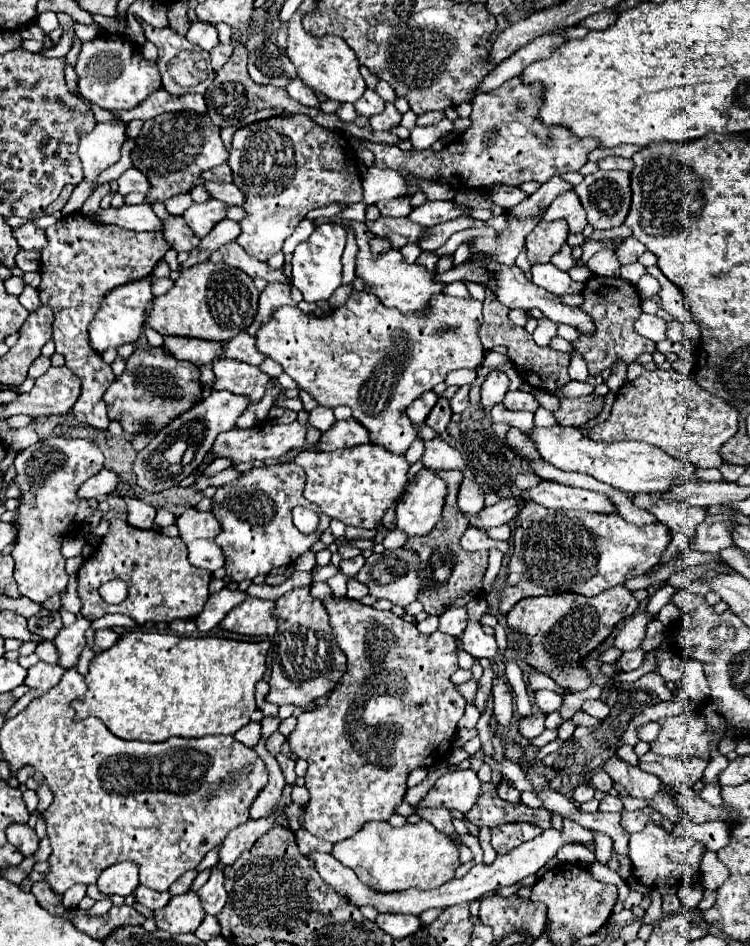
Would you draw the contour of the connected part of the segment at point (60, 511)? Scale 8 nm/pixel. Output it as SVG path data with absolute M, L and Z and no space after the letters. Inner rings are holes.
M46 438L38 440L34 446L22 450L14 466L18 470L16 482L22 490L22 504L18 508L18 540L12 550L16 562L14 580L22 596L44 602L46 598L60 594L68 586L68 574L64 570L66 558L60 554L62 540L78 528L84 518L92 516L94 510L86 500L76 496L78 486L98 474L104 466L104 456L100 448L90 440L68 440L68 438Z

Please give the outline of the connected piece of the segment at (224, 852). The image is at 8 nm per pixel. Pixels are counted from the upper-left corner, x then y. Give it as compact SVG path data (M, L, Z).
M266 816L266 818L260 818L260 820L248 820L244 824L240 824L220 844L218 862L224 864L224 866L230 866L244 850L248 850L262 834L266 834L274 826L288 826L288 822L286 822L286 818Z

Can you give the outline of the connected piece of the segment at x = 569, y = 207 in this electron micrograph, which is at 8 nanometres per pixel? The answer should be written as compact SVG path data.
M574 190L558 196L542 216L542 220L560 220L560 218L564 218L568 222L570 234L582 234L582 230L586 228L586 224L588 224L586 210L582 208Z

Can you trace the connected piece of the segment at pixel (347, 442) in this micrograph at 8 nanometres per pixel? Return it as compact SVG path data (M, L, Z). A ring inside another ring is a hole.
M354 418L348 420L336 420L330 430L326 430L318 440L320 452L332 452L338 448L350 448L358 444L366 444L368 432L362 424L358 424Z

